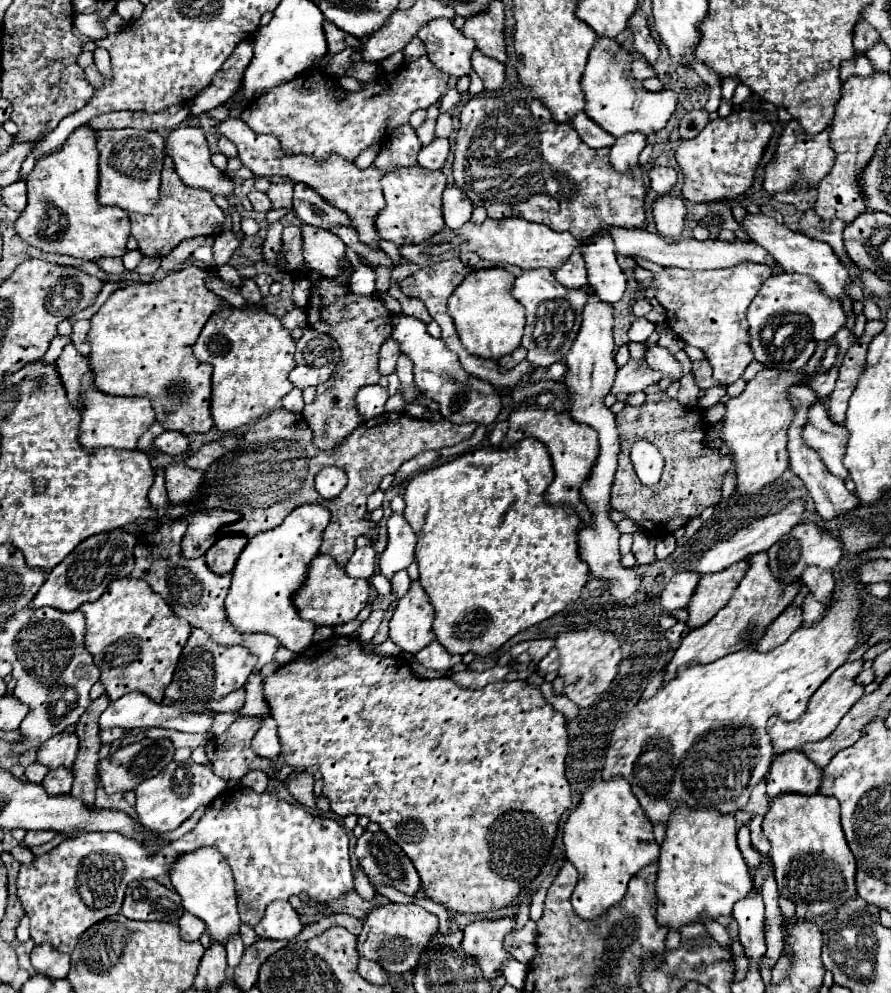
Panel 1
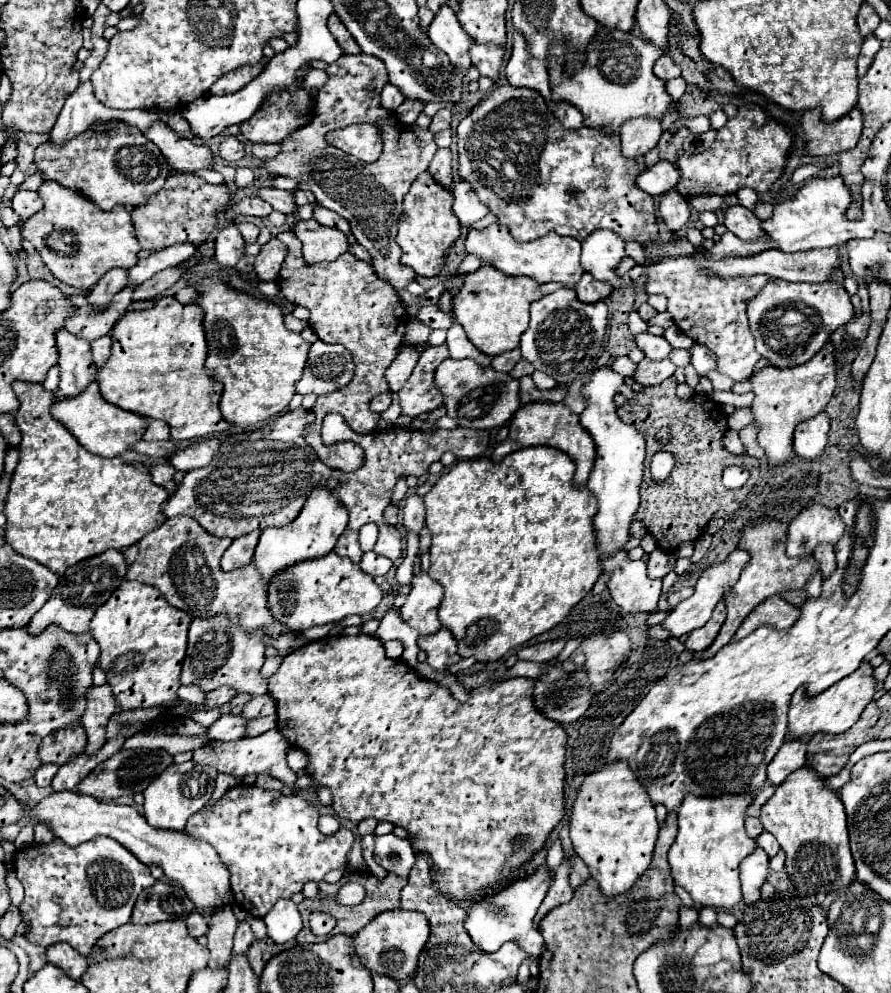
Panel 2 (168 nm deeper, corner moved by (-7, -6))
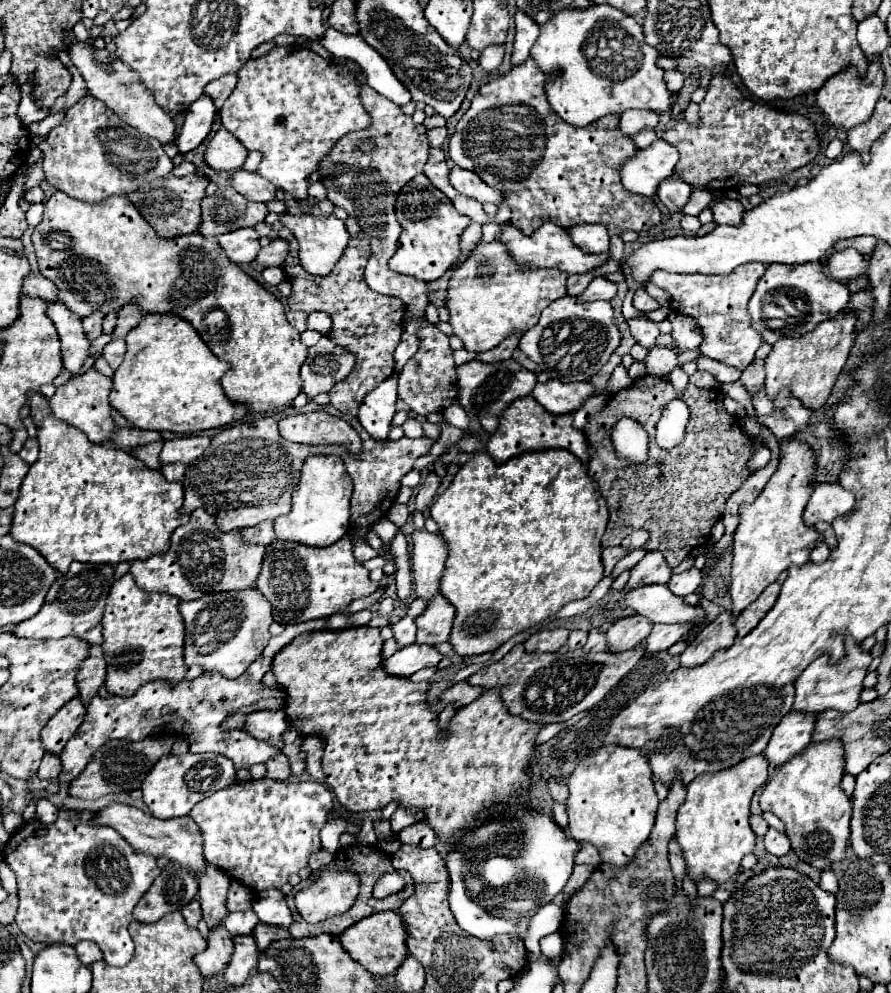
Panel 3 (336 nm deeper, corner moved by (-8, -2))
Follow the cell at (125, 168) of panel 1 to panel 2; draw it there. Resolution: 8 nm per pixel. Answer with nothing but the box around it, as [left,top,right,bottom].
[35,121,169,211]

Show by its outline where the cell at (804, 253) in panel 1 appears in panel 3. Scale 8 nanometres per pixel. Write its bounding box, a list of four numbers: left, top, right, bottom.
[714,199,744,225]

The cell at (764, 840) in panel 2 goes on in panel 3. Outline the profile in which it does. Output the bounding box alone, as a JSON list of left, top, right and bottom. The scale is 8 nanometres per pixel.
[764,829,790,855]

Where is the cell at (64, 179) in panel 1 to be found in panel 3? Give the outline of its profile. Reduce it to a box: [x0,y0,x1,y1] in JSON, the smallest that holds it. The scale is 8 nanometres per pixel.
[32,191,308,413]

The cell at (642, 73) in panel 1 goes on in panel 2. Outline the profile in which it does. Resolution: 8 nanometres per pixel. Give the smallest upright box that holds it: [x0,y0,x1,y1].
[653,53,681,81]

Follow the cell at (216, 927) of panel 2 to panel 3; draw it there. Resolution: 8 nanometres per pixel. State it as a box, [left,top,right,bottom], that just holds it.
[196,865,230,929]

